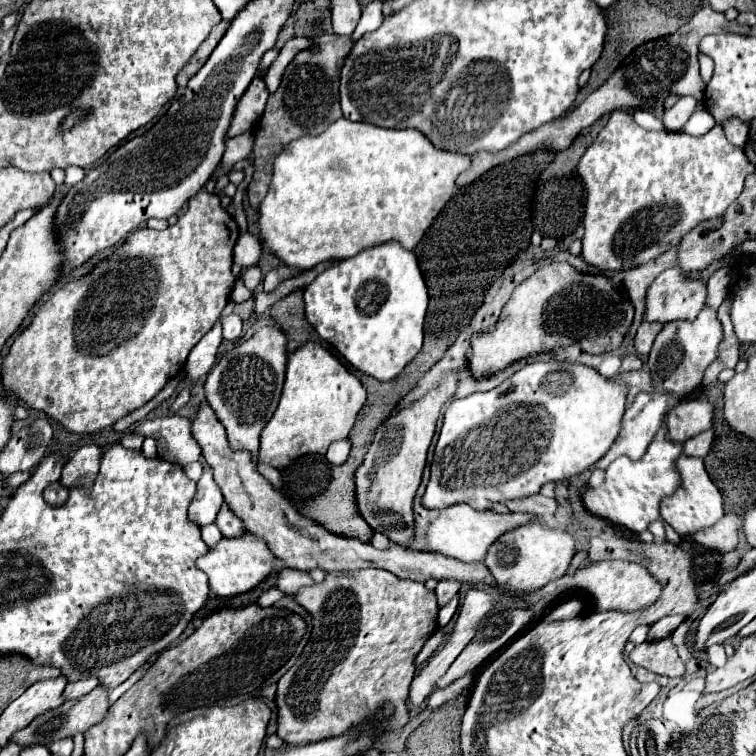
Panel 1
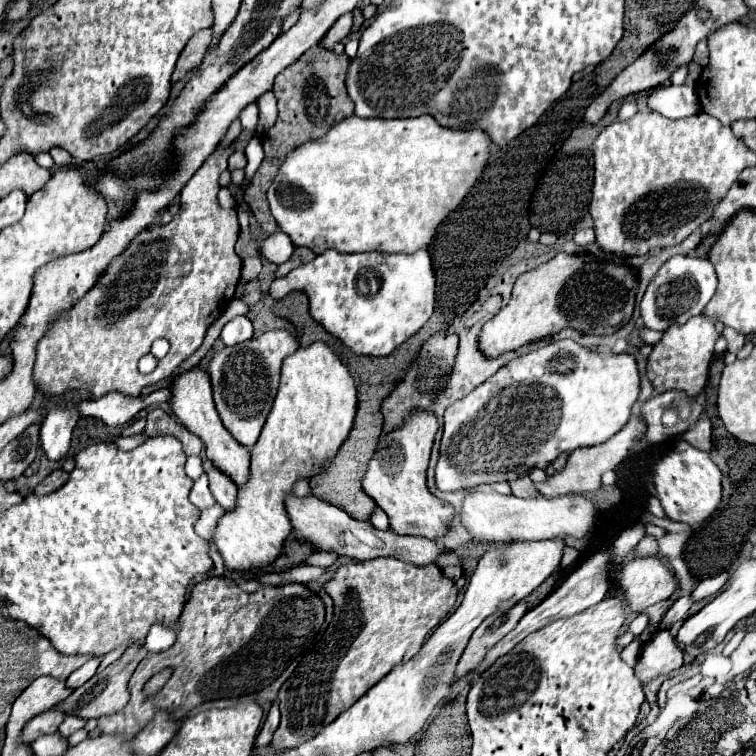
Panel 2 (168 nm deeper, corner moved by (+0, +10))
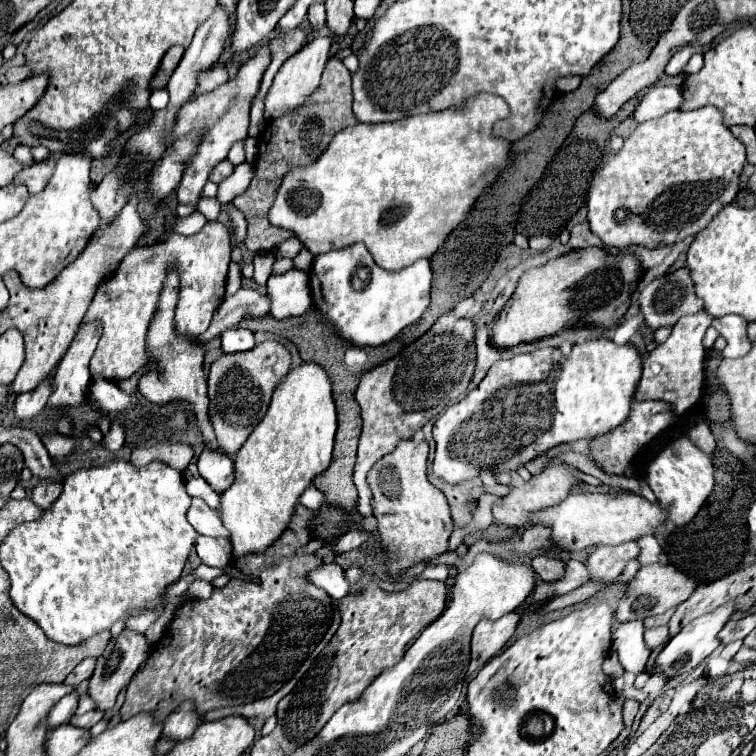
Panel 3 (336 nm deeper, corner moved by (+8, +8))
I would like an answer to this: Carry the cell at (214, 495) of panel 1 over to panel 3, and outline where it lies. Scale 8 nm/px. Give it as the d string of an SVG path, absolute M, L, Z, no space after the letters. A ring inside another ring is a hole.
M192 498L190 510L188 510L188 522L198 530L198 534L204 536L228 536L228 532L224 530L220 516L216 510L208 508L204 500L200 498Z

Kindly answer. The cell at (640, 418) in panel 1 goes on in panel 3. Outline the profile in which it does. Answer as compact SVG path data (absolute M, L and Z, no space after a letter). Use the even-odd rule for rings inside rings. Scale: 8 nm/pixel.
M558 462L554 466L544 468L540 474L532 476L528 482L524 482L520 486L514 486L502 498L500 504L492 506L492 514L494 514L496 522L504 524L504 526L510 526L510 528L520 528L520 514L524 514L524 510L540 510L544 506L552 506L552 502L560 502L560 498L566 498L570 494L572 486L582 484L580 474L582 472L578 468L574 468L572 464L568 464L568 462Z

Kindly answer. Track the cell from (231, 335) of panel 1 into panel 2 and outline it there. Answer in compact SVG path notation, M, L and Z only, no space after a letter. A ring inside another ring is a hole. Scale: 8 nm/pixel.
M236 316L232 318L224 328L222 328L222 342L226 346L236 346L240 342L246 342L254 336L254 328L252 328L252 322L246 318L246 316Z

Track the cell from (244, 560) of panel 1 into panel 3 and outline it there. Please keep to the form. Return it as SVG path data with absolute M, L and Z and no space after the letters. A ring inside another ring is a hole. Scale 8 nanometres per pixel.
M302 362L278 382L266 416L234 458L234 484L222 494L218 508L222 522L230 532L234 558L246 554L264 554L268 546L272 546L282 536L298 502L298 496L304 492L306 486L312 484L312 480L318 474L322 474L330 466L334 434L336 404L332 396L332 380L328 378L328 374L324 374L324 370L318 364Z

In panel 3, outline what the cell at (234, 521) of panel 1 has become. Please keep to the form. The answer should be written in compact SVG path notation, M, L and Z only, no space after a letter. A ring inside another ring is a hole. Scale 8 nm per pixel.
M206 448L198 458L198 472L216 494L224 494L232 486L234 466L232 460L222 452L212 452Z

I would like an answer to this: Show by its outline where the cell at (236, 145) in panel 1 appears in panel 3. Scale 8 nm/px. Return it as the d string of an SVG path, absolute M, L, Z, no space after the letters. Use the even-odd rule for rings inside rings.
M316 36L300 52L296 52L288 62L284 62L284 66L278 70L278 74L276 74L268 94L264 98L264 116L266 116L266 120L278 118L280 114L286 114L288 110L294 110L294 106L300 106L300 102L304 102L304 98L312 90L316 90L316 84L320 84L324 64L330 58L330 46L332 46L330 36Z

